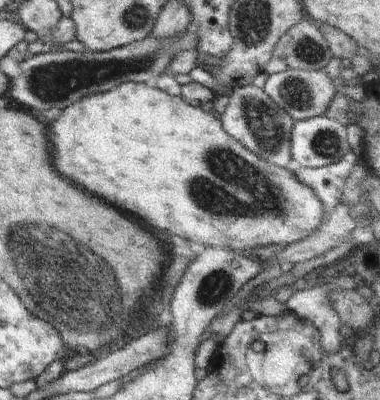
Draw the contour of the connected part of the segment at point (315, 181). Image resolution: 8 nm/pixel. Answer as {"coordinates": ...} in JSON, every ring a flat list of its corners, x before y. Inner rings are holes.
{"coordinates":[[350,149,340,161,319,168,300,166,300,169,294,171,294,175,300,183,308,185,308,189,312,189,312,193,316,193,316,197,324,205,327,216,334,207,342,203,344,183,356,164,356,156]]}

